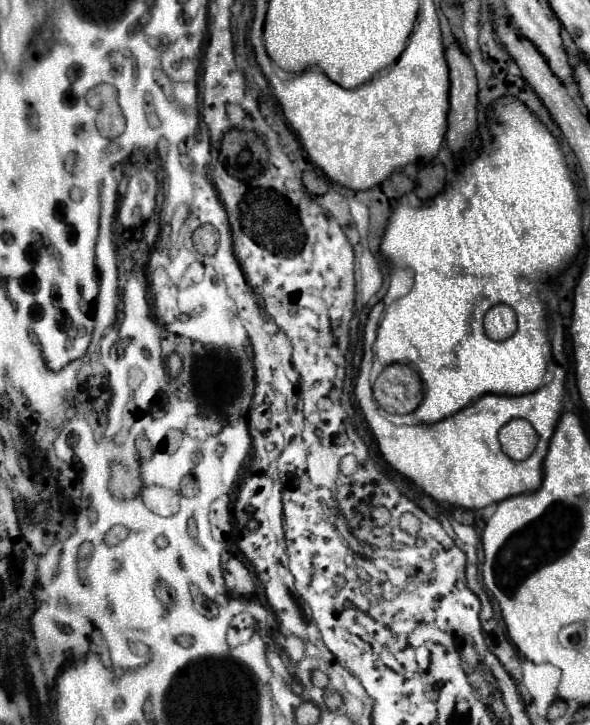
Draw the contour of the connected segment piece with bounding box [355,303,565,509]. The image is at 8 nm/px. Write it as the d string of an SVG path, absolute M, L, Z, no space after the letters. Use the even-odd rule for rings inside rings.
M377 303L367 319L365 337L363 337L363 361L359 367L359 377L355 381L355 399L369 423L383 459L397 469L401 475L411 479L419 489L433 497L439 505L461 507L461 509L483 509L493 503L499 503L513 495L527 495L535 493L543 481L543 459L547 455L549 439L555 431L555 425L563 413L563 385L565 385L565 371L559 367L551 383L543 385L541 389L509 397L509 395L483 395L469 407L461 409L459 413L441 419L437 423L425 425L393 425L385 417L377 413L377 401L373 399L369 371L373 361L373 343L375 331L379 325L379 317L383 313L383 303ZM511 419L527 419L537 435L537 447L527 461L515 461L501 451L497 433L499 429Z

